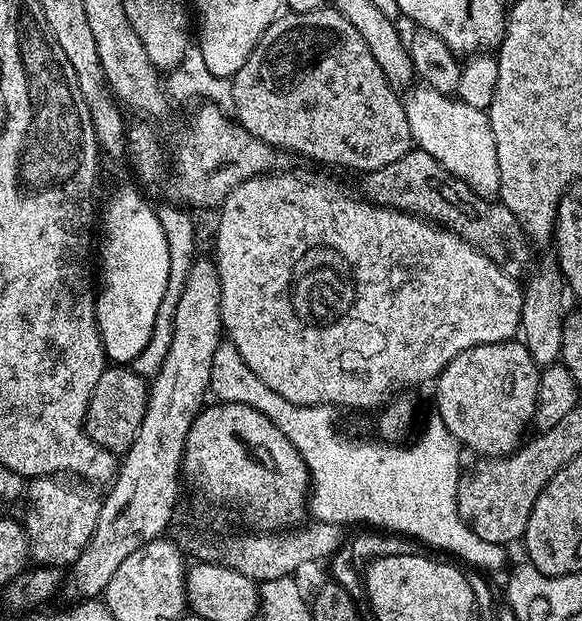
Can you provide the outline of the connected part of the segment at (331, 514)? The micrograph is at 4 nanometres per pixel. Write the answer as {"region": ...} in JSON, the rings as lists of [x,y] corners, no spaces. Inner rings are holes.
{"region":[[[223,340],[219,344],[219,348],[215,348],[215,356],[211,364],[211,380],[209,381],[209,389],[212,397],[217,402],[242,402],[251,408],[255,408],[259,412],[263,412],[267,416],[267,420],[271,420],[271,424],[275,424],[279,428],[279,432],[283,432],[283,436],[287,436],[287,440],[291,444],[295,444],[295,448],[299,452],[299,456],[303,456],[303,460],[309,469],[309,485],[311,487],[307,499],[307,510],[316,521],[319,522],[335,522],[347,524],[347,522],[369,522],[370,527],[384,528],[389,532],[396,532],[402,536],[408,536],[418,543],[426,542],[429,546],[434,546],[437,550],[446,550],[454,559],[462,558],[466,562],[464,565],[469,568],[476,568],[481,572],[490,572],[489,570],[497,570],[505,562],[505,546],[499,544],[491,544],[487,540],[479,540],[479,536],[475,536],[475,532],[471,532],[471,528],[459,516],[459,508],[457,507],[457,485],[463,473],[463,465],[461,466],[462,447],[455,440],[455,436],[451,436],[451,432],[447,432],[447,428],[443,424],[443,420],[436,412],[430,413],[429,423],[421,430],[421,435],[414,440],[410,446],[392,446],[395,445],[389,440],[378,440],[379,442],[368,442],[365,438],[348,438],[345,434],[340,434],[333,425],[337,422],[338,411],[331,406],[300,406],[299,404],[291,404],[291,400],[285,400],[283,396],[279,396],[279,392],[275,392],[275,388],[267,388],[267,384],[263,384],[263,380],[259,380],[259,376],[255,376],[255,372],[251,372],[251,368],[247,368],[247,364],[243,360],[243,356],[239,356],[239,352],[235,348],[235,344],[228,340]]]}

